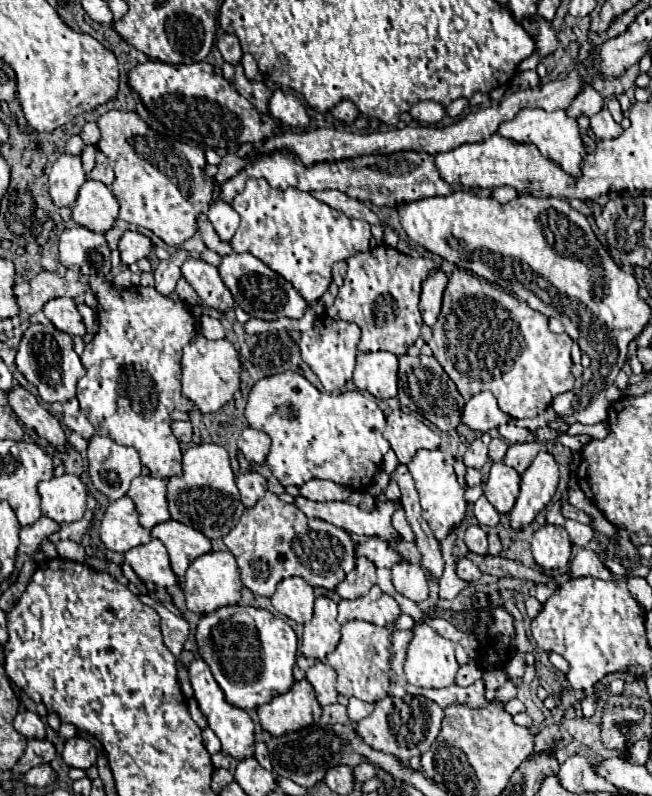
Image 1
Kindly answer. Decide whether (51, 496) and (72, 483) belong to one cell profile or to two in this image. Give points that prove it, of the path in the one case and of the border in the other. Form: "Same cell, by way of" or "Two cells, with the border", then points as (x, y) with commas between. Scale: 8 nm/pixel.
Same cell, by way of (60, 489)

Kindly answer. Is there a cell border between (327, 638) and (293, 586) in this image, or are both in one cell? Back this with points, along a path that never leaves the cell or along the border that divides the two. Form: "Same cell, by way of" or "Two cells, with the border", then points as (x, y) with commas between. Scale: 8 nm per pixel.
Two cells, with the border (304, 624), (309, 623), (312, 620), (312, 617), (314, 616), (315, 598)

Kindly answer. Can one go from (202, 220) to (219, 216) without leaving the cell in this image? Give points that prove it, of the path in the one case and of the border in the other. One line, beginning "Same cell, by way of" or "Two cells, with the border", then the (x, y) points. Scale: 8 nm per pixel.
Two cells, with the border (207, 214), (210, 223), (214, 226), (214, 231), (218, 234), (219, 240), (223, 241), (224, 243), (229, 242)

